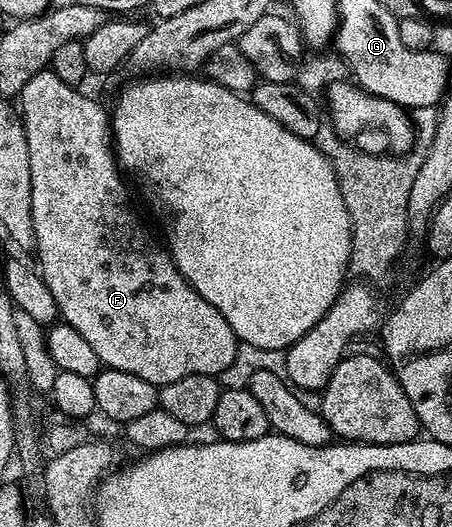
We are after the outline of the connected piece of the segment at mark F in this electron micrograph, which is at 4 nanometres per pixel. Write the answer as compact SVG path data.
M50 68L37 72L25 84L21 95L21 117L25 136L29 144L29 172L31 173L31 203L33 204L33 232L35 233L34 253L39 254L38 273L43 275L49 292L53 292L53 300L59 305L59 318L67 322L93 347L97 352L100 363L106 369L120 370L121 372L133 372L133 376L141 376L141 380L149 380L154 386L173 384L173 380L181 380L181 376L193 376L194 374L210 374L219 376L234 362L237 356L240 341L235 337L233 328L229 328L229 320L209 304L196 290L181 276L181 272L175 266L170 253L162 245L159 246L143 231L137 215L131 211L127 203L127 186L123 183L124 175L116 159L113 149L113 135L109 121L108 111L102 110L87 94L82 94L82 89L65 84L61 76L57 76Z

